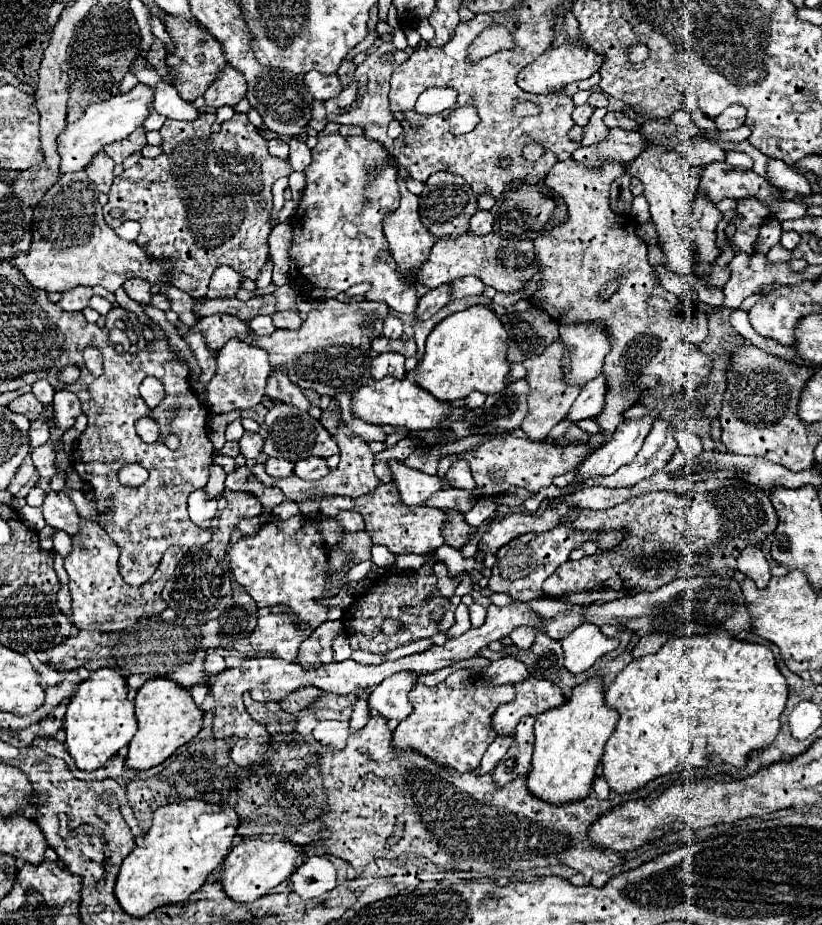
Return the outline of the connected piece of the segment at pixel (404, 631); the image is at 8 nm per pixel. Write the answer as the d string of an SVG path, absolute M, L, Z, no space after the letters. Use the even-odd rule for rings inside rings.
M433 553L427 557L427 561L421 565L419 571L405 575L385 575L385 577L377 577L373 581L373 587L369 587L361 597L357 597L349 607L347 607L347 621L349 621L349 645L351 649L361 649L361 651L369 651L369 653L387 653L393 651L401 645L407 645L411 641L419 641L425 637L433 637L439 631L447 631L455 617L443 617L441 623L431 623L429 617L425 617L429 613L429 601L435 597L441 597L439 589L437 589L437 577L433 575L433 565L435 565L435 557ZM385 619L397 619L401 623L399 631L395 635L385 635L381 631L381 621Z

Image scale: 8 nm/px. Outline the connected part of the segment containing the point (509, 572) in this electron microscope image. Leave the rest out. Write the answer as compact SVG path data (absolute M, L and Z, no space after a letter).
M557 525L545 533L525 533L509 541L497 551L497 563L493 567L493 575L489 579L489 589L493 593L507 593L513 601L533 601L545 597L543 593L543 581L553 575L553 571L569 559L569 553L573 549L579 549L585 541L595 541L599 549L611 551L615 549L627 531L577 531L573 527Z

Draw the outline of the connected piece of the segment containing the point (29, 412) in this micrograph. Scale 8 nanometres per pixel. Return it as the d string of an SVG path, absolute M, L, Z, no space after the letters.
M25 393L25 395L21 395L21 397L17 397L15 401L11 401L11 405L9 405L9 409L13 411L13 413L21 413L21 415L25 415L29 421L33 421L33 419L37 419L37 415L41 415L41 409L43 405L31 395L31 393Z

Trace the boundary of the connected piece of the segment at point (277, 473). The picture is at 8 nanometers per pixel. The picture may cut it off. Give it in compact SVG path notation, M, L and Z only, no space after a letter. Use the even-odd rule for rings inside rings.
M267 459L265 461L265 473L269 473L275 479L291 477L293 475L293 463L289 463L285 459Z

